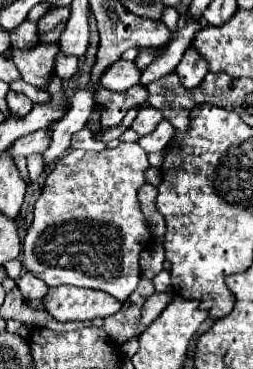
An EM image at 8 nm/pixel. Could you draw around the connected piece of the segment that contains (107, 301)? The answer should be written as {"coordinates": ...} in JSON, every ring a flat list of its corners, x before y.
{"coordinates":[[73,286,49,288,49,292,43,298,43,304,45,310,61,322,95,320,111,316,121,310,121,302,109,296,107,292]]}

